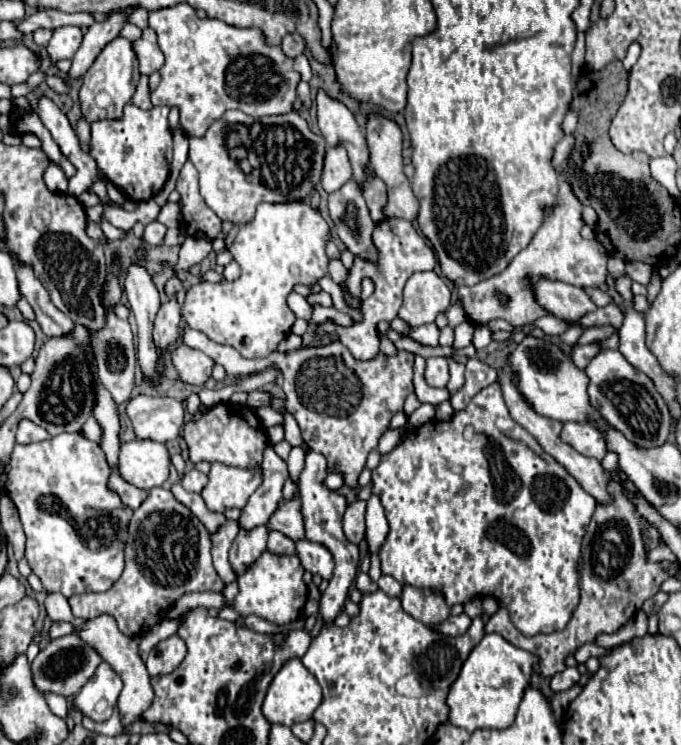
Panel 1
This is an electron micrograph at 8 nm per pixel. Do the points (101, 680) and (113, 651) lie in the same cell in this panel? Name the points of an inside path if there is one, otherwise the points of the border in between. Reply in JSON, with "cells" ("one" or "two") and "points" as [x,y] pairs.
{"cells":"two","points":[[104,661],[111,667],[111,670],[115,671],[115,674],[119,675],[123,683],[116,706]]}

